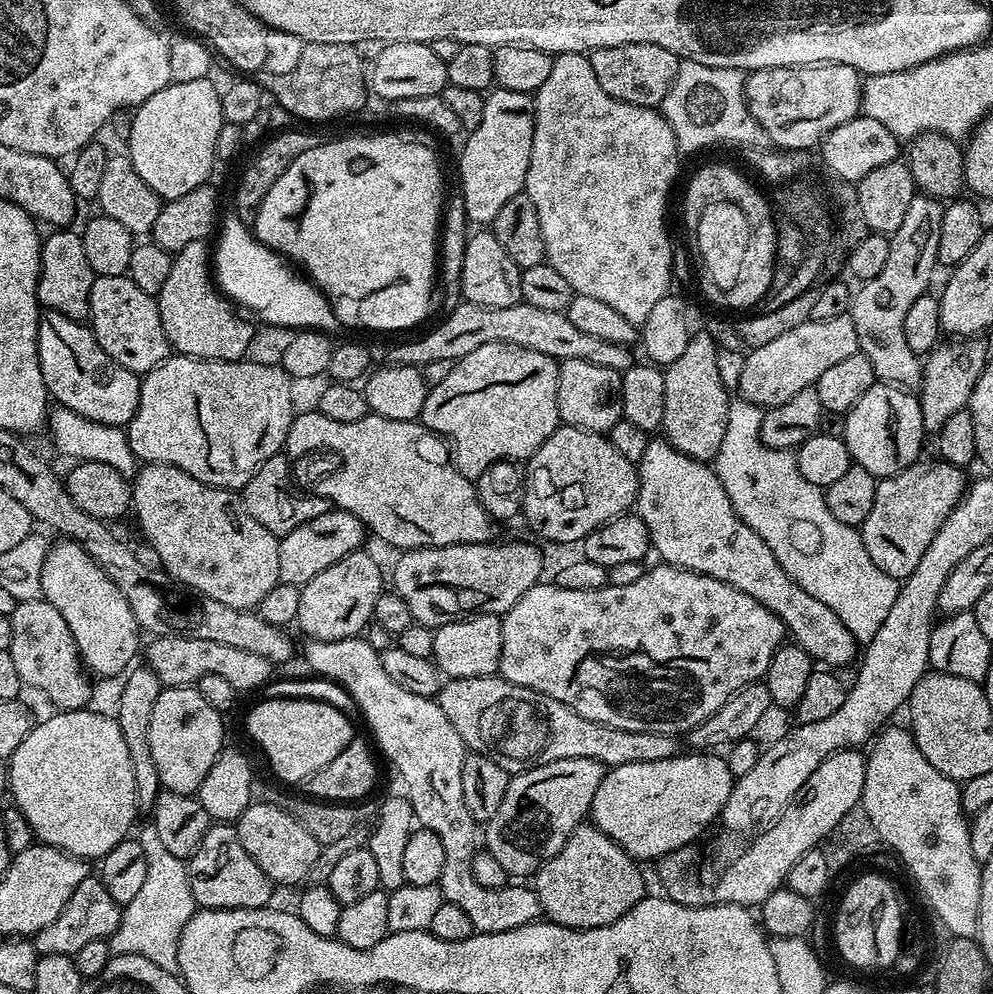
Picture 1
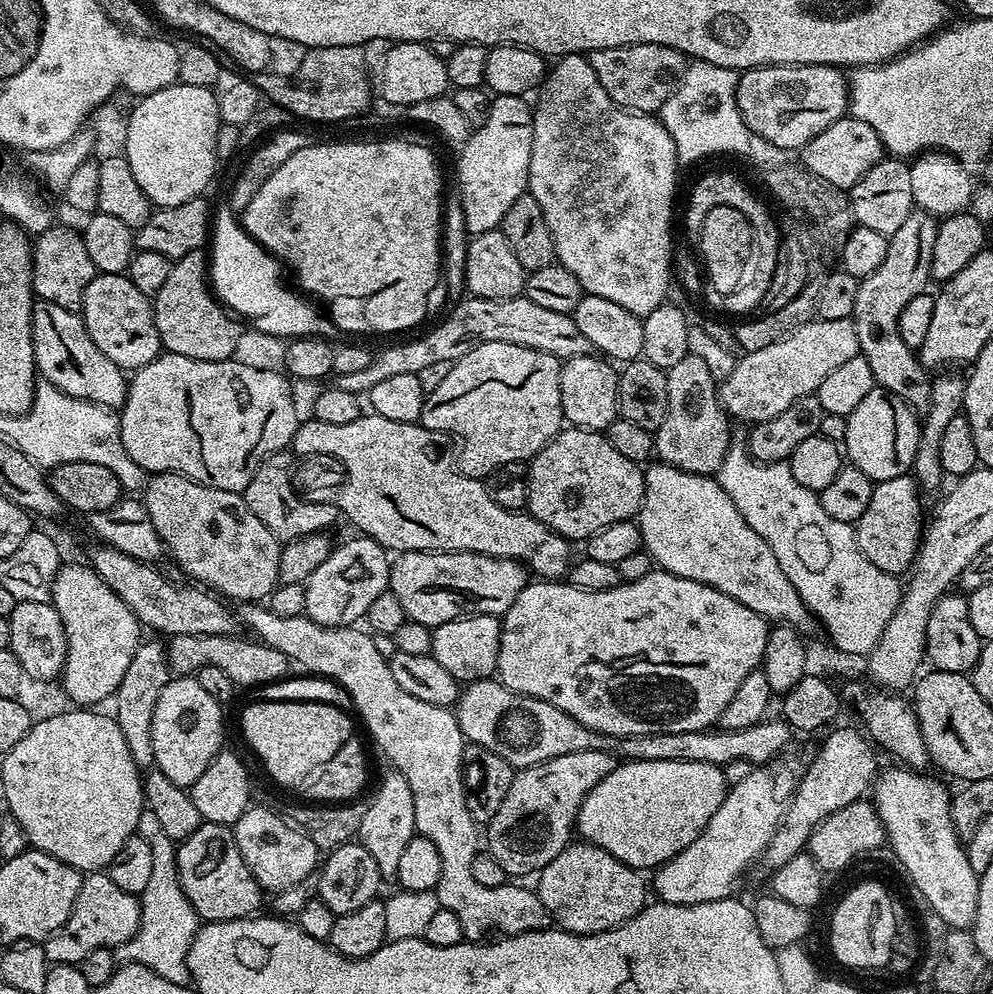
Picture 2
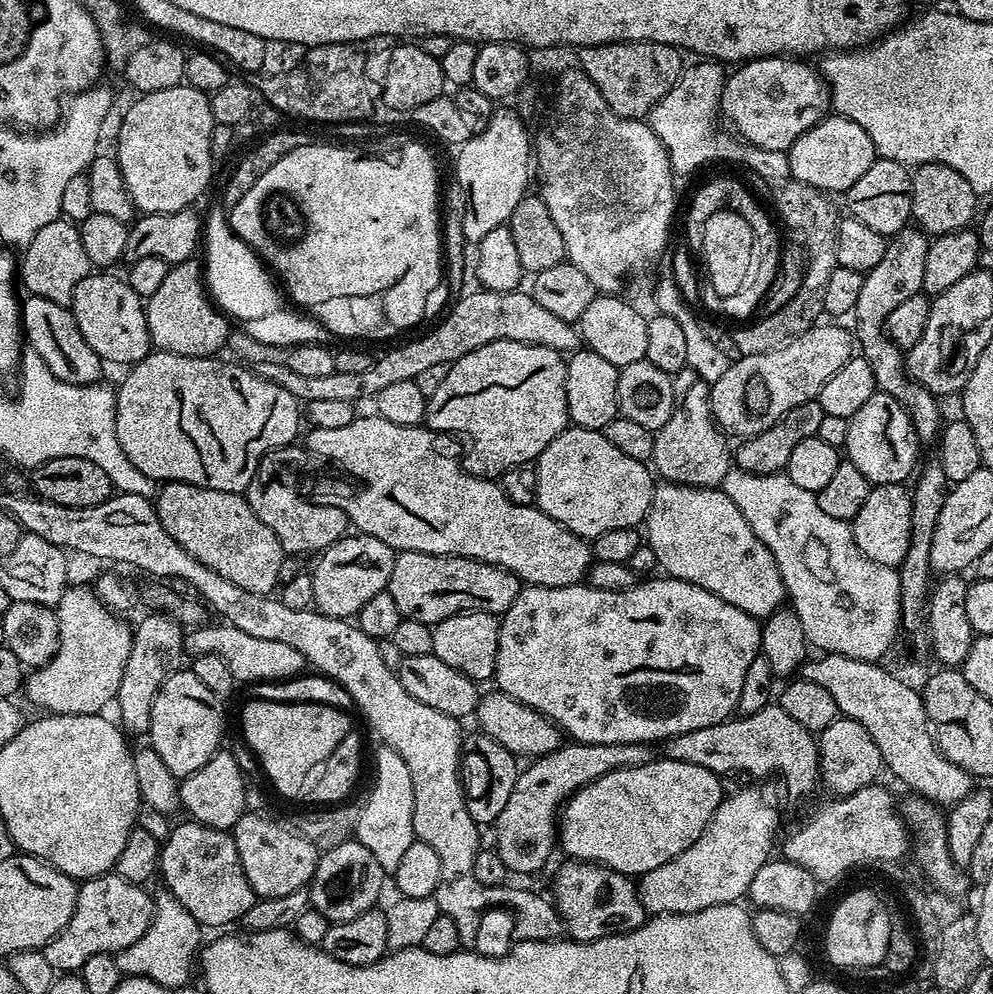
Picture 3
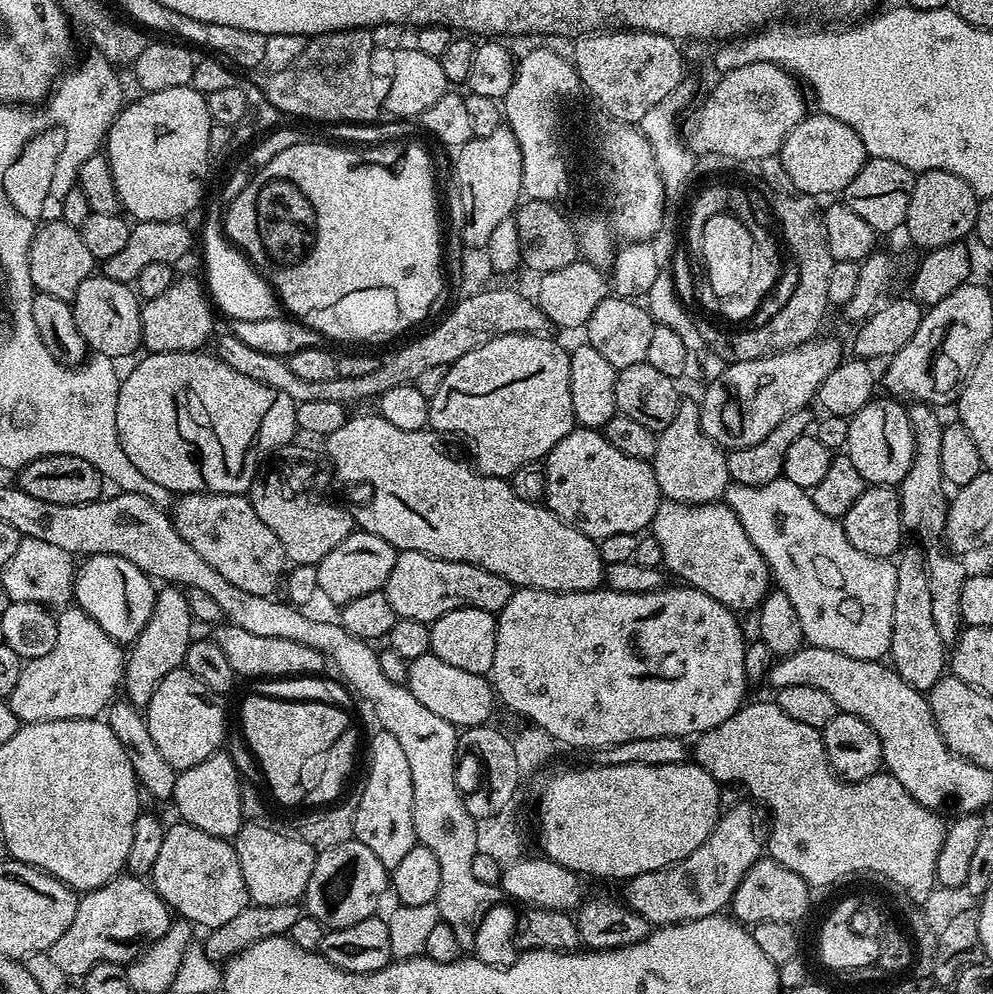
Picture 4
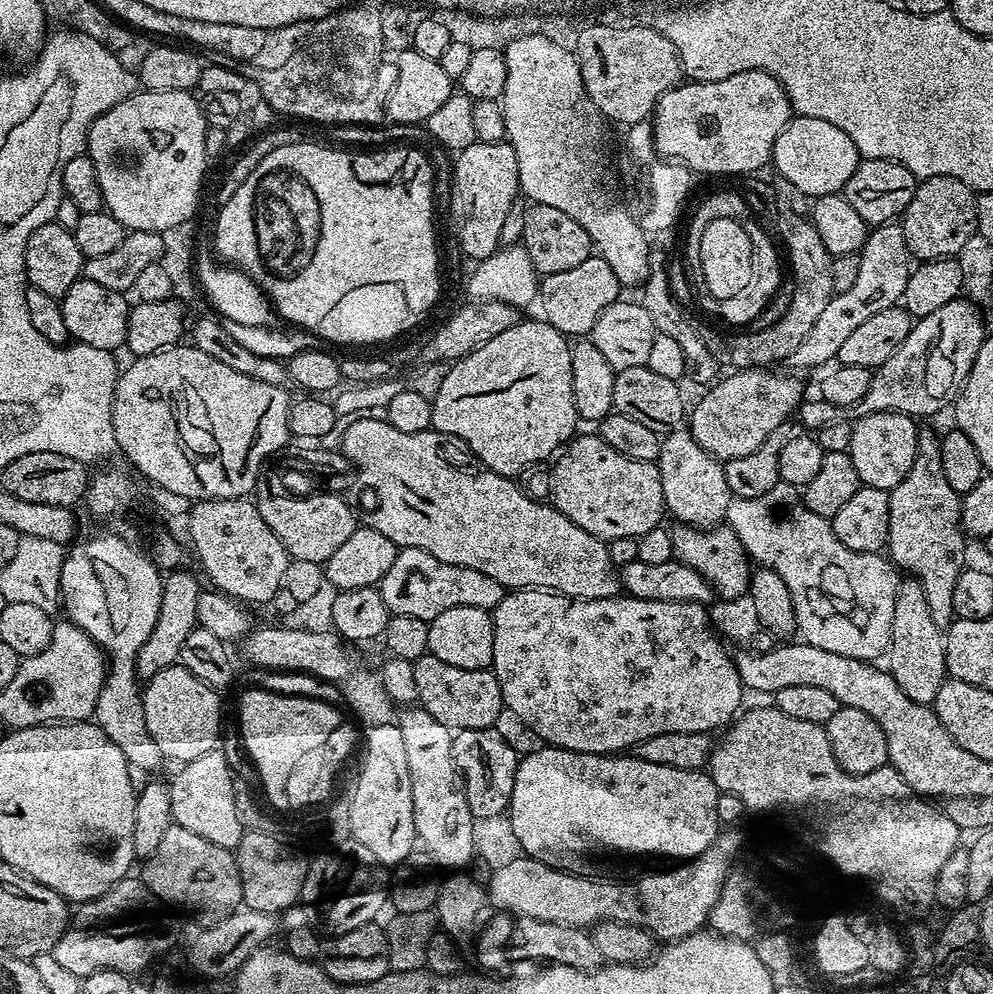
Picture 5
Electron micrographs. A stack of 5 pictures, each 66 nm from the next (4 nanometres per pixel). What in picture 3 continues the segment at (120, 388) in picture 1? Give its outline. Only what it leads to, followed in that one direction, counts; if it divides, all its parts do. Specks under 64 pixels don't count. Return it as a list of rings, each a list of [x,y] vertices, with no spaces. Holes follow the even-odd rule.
[[[28,296],[20,310],[20,322],[27,345],[42,358],[42,362],[46,362],[56,378],[71,384],[94,384],[101,379],[100,356],[94,354],[90,342],[82,338],[82,330],[78,330],[78,322],[69,305],[50,302],[50,298]]]

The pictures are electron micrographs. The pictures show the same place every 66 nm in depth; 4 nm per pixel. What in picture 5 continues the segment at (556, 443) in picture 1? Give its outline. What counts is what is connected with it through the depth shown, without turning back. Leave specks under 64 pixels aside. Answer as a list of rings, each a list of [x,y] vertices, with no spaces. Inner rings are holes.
[[[580,434],[569,440],[554,463],[550,468],[550,503],[566,514],[574,526],[582,526],[586,534],[594,534],[607,542],[614,538],[638,538],[661,527],[663,520],[660,519],[665,519],[666,509],[659,463],[626,458],[626,454],[618,454],[598,434]]]

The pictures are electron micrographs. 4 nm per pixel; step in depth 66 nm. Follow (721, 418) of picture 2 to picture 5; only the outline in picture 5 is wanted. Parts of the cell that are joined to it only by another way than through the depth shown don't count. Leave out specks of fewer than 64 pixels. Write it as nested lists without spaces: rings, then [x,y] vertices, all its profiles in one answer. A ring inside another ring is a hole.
[[[681,426],[661,439],[658,463],[662,498],[669,517],[673,516],[681,525],[697,530],[717,527],[727,517],[728,507],[734,497],[730,486],[726,486],[724,464],[702,450],[687,427]]]

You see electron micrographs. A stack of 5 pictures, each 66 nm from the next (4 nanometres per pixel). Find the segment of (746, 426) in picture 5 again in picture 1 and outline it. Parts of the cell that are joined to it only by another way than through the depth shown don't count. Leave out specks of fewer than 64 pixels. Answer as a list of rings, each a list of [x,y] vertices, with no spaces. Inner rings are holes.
[[[851,315],[825,320],[807,320],[802,326],[794,326],[787,334],[772,339],[766,346],[751,349],[744,356],[744,365],[738,374],[738,385],[745,401],[767,410],[794,398],[798,390],[813,387],[822,373],[830,366],[850,358],[860,351],[858,334],[854,331]]]

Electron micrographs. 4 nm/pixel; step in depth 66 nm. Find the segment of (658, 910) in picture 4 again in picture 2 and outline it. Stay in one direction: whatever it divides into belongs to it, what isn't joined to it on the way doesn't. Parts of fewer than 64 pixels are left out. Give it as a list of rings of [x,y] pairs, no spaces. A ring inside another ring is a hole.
[[[784,759],[770,760],[766,764],[748,770],[752,772],[746,773],[733,788],[731,785],[725,791],[722,806],[718,806],[718,810],[714,810],[714,818],[710,818],[710,822],[704,827],[702,834],[698,834],[698,838],[694,838],[694,842],[690,842],[690,846],[686,846],[686,850],[679,852],[674,859],[667,860],[665,864],[661,864],[659,868],[655,869],[656,888],[654,884],[654,892],[655,895],[656,892],[660,895],[657,897],[663,903],[697,904],[698,902],[714,902],[715,900],[727,900],[735,893],[732,891],[735,890],[740,875],[759,856],[761,859],[767,853],[768,844],[774,838],[776,828],[780,825],[780,821],[784,819],[784,814],[796,794],[798,772],[792,769],[790,761]]]

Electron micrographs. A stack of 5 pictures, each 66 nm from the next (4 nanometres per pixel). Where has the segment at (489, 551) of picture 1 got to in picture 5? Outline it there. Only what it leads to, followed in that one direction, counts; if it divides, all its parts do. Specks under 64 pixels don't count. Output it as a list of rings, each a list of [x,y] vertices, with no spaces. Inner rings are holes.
[[[417,548],[399,549],[394,563],[390,565],[390,570],[386,570],[378,587],[389,613],[410,614],[429,622],[438,618],[442,610],[450,610],[454,606],[478,606],[491,610],[502,602],[506,594],[506,589],[494,582],[494,578],[482,574],[482,570],[438,562],[434,554],[426,554]]]

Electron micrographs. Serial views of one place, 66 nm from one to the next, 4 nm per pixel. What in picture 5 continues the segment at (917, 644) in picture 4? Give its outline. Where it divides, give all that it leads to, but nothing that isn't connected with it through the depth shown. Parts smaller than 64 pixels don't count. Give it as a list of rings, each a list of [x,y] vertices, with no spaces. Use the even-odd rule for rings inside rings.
[[[915,578],[901,579],[898,586],[898,594],[894,598],[894,622],[890,626],[887,660],[894,682],[902,686],[902,694],[906,694],[906,698],[914,698],[914,702],[919,704],[935,705],[936,695],[944,685],[948,671],[944,632],[934,622],[934,614],[930,614],[930,605],[926,602],[926,590],[922,590],[920,581]]]

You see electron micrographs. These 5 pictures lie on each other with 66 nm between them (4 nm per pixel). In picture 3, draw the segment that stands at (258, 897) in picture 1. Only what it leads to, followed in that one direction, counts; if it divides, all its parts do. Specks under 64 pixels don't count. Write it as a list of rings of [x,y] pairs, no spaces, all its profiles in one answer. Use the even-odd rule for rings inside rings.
[[[187,823],[176,824],[162,842],[158,872],[161,877],[164,875],[163,887],[172,892],[205,929],[227,929],[224,928],[227,924],[240,922],[257,901],[256,891],[246,878],[246,870],[242,870],[238,846],[234,846],[231,831]]]

